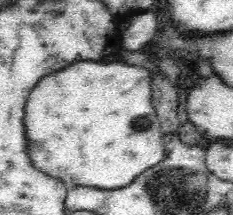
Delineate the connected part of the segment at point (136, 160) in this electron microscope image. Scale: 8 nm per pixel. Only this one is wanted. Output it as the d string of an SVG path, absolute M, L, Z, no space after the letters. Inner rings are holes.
M86 61L71 63L68 67L61 69L61 71L48 75L43 78L36 87L30 92L25 105L25 116L23 117L23 127L25 127L25 134L27 139L27 157L31 161L31 165L41 171L42 174L50 175L56 179L61 179L62 182L68 187L68 189L74 186L89 186L99 187L102 190L114 190L120 189L120 187L126 187L128 183L134 181L134 177L138 177L142 171L146 171L148 167L156 165L156 163L162 161L165 155L165 148L163 145L164 134L161 130L160 120L157 113L153 108L152 103L152 79L153 74L149 69L144 67L135 66L132 64L114 63L101 61L100 63L108 63L108 65L96 65L96 61ZM114 67L116 67L116 83L104 83L102 79L108 79L108 77L114 77Z

